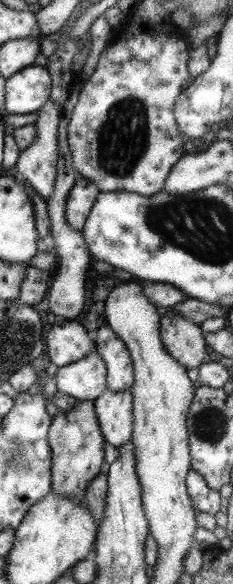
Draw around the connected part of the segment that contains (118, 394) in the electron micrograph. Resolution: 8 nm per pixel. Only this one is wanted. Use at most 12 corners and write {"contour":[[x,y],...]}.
{"contour":[[129,389],[93,400],[104,441],[118,448],[132,434]]}

